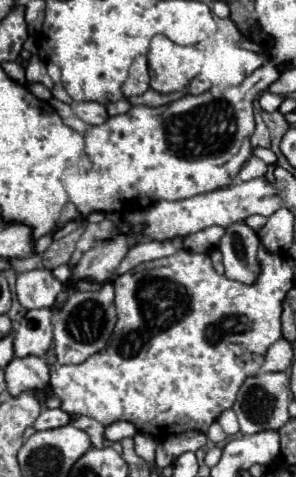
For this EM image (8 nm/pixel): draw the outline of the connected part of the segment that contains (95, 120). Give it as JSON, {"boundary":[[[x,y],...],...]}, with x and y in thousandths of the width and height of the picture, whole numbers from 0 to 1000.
{"boundary":[[[243,214],[236,222],[243,222],[250,239],[270,252],[284,252],[291,260],[345,260],[345,256],[365,252],[351,218],[331,218],[331,214]]]}

